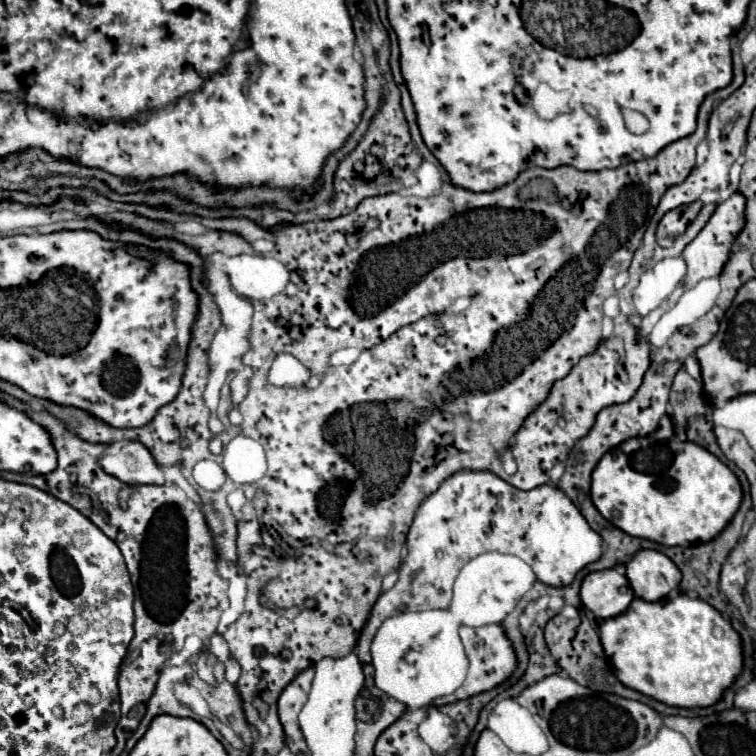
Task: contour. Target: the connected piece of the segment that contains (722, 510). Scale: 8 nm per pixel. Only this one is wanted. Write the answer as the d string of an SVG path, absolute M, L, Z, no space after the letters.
M634 437L620 443L620 447L614 447L600 459L592 471L590 497L604 519L624 533L660 545L690 547L714 539L730 523L740 507L742 487L736 475L718 457L696 443L684 443L676 437L668 441L658 441L654 437Z

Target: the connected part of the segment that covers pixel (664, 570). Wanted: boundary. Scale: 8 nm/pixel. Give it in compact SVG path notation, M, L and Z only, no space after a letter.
M644 549L626 563L626 579L636 597L660 601L680 585L682 575L664 553Z

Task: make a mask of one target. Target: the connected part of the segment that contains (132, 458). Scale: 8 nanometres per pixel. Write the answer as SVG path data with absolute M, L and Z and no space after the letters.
M142 443L122 445L116 453L106 453L100 467L126 485L164 485L164 469L152 459Z

